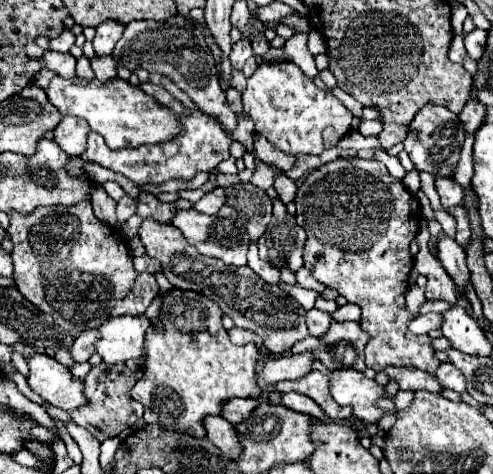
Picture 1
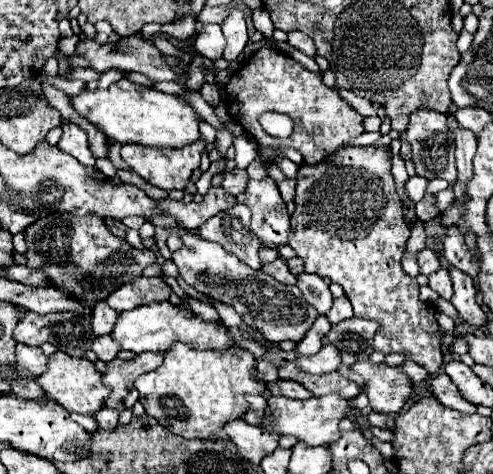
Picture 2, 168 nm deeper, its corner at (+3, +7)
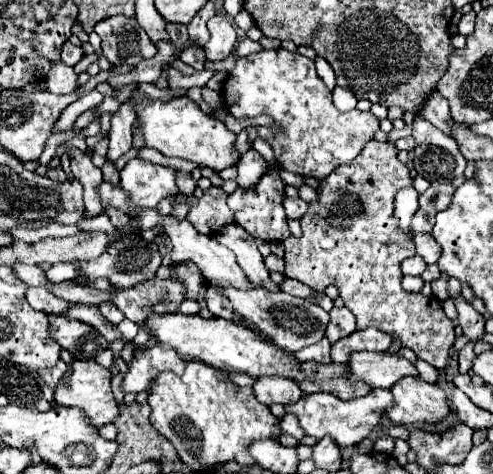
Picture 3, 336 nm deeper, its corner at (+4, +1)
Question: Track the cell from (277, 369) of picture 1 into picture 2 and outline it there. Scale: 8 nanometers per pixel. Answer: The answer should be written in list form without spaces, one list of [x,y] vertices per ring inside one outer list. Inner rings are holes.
[[[326,344],[316,356],[302,356],[294,358],[294,362],[310,374],[326,374],[326,372],[336,372],[342,366],[342,358],[336,346]]]

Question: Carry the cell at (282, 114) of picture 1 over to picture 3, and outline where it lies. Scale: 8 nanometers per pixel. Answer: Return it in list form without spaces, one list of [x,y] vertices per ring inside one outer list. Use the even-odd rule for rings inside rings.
[[[283,48],[263,50],[239,58],[237,66],[233,68],[233,72],[229,74],[223,86],[223,98],[225,98],[227,112],[233,114],[235,118],[255,118],[259,114],[269,114],[271,118],[281,122],[285,126],[283,134],[275,136],[269,128],[257,128],[257,134],[273,148],[281,168],[301,176],[313,176],[317,180],[329,176],[337,166],[351,162],[363,150],[363,146],[373,138],[375,130],[379,130],[379,120],[371,112],[359,112],[359,110],[339,112],[331,102],[331,90],[317,76],[313,60],[297,52],[287,52]]]

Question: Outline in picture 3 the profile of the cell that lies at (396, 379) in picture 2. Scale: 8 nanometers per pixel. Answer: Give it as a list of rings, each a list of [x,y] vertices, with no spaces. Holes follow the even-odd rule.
[[[407,376],[389,390],[393,394],[393,406],[389,406],[385,414],[393,424],[437,422],[449,414],[447,396],[437,384]]]

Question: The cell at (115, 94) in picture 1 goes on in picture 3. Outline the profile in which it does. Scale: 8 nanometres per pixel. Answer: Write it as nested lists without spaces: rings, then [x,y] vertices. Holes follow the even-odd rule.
[[[133,94],[129,98],[135,114],[137,114],[137,132],[143,136],[147,148],[159,150],[169,158],[191,160],[199,166],[207,166],[213,170],[223,170],[233,166],[237,160],[233,158],[233,142],[235,134],[225,128],[213,116],[207,116],[193,100],[189,98],[173,98],[173,100],[153,100],[147,94]]]

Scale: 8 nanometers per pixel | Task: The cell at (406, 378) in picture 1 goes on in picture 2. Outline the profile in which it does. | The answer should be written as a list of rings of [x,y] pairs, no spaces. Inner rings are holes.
[[[440,374],[440,376],[432,378],[430,388],[434,390],[436,398],[438,398],[444,406],[448,406],[448,408],[452,408],[452,410],[458,410],[458,412],[464,412],[464,414],[474,414],[474,412],[476,412],[476,406],[474,406],[472,402],[468,402],[468,400],[460,394],[460,390],[456,388],[456,384],[454,384],[446,374]]]

